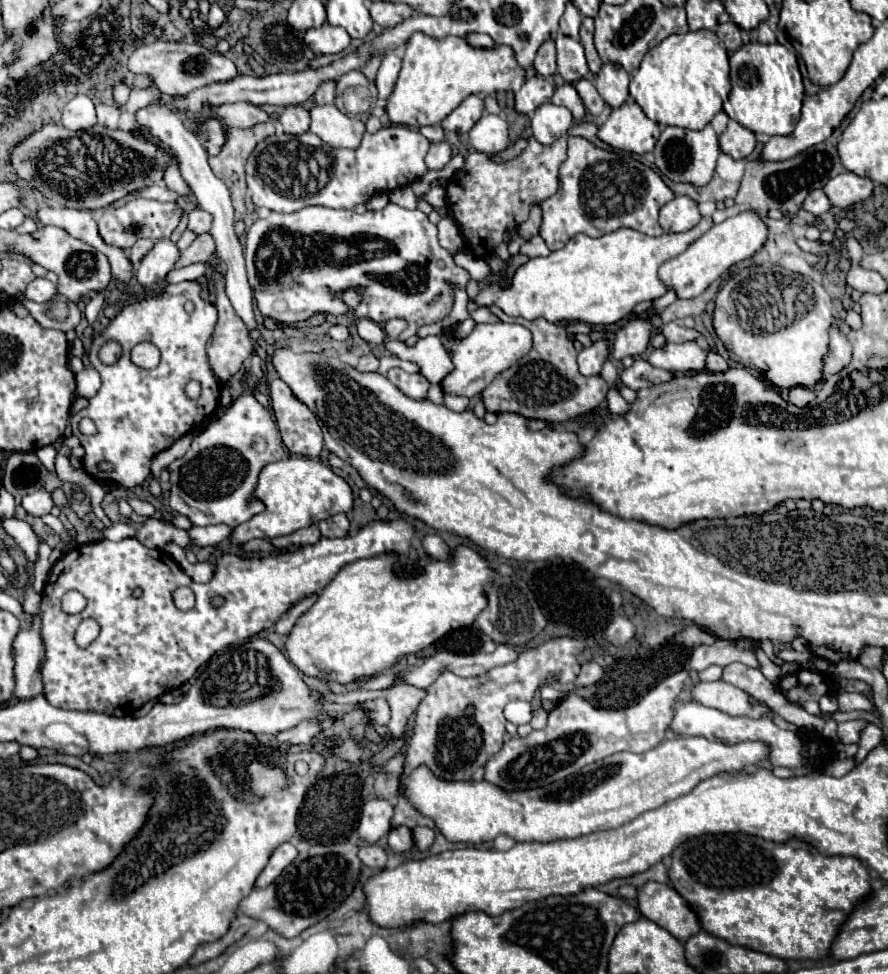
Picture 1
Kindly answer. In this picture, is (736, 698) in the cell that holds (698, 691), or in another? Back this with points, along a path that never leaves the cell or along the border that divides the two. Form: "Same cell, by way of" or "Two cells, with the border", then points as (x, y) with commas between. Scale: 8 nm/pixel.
Same cell, by way of (712, 691)

